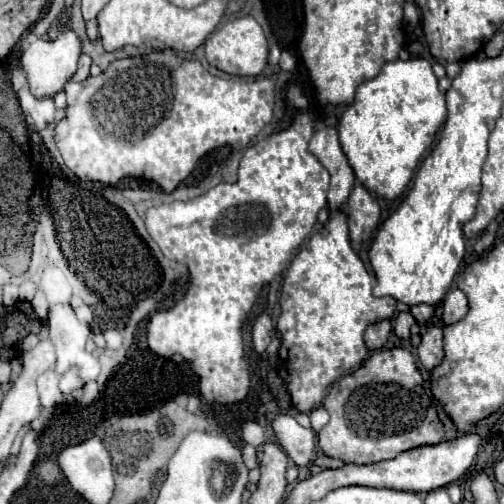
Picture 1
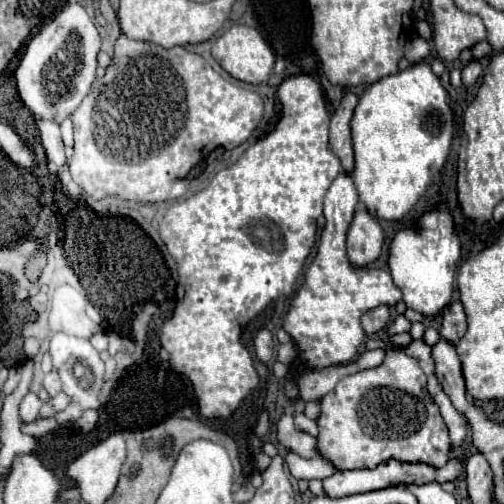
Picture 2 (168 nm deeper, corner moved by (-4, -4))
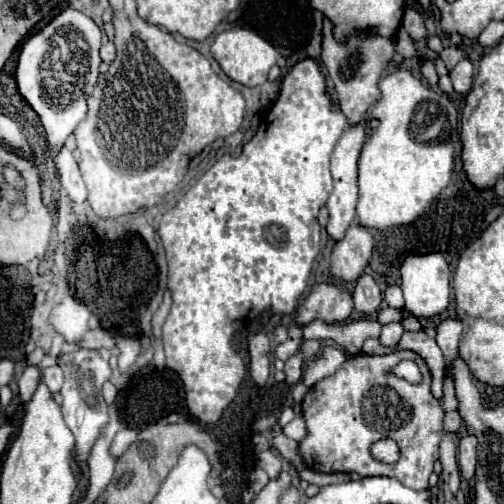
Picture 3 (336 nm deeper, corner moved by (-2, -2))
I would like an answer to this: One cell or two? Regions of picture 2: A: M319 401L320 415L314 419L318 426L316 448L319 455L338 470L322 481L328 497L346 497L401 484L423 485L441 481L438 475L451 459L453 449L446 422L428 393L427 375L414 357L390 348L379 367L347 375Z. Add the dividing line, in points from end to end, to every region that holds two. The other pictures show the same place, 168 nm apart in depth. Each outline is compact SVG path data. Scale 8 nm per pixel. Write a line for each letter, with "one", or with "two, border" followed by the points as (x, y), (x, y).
A: two, border (338, 470), (373, 468), (380, 462), (395, 459), (401, 463), (424, 462), (440, 471)

